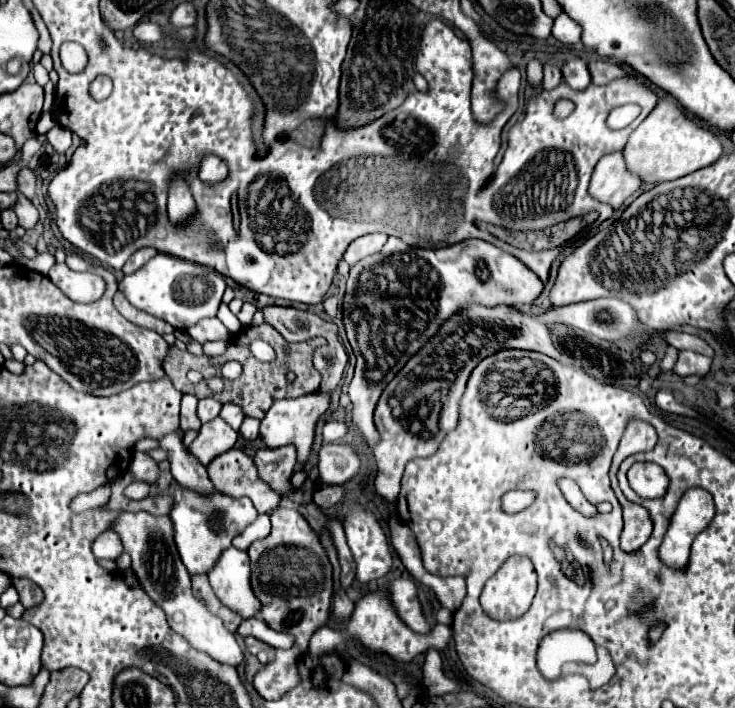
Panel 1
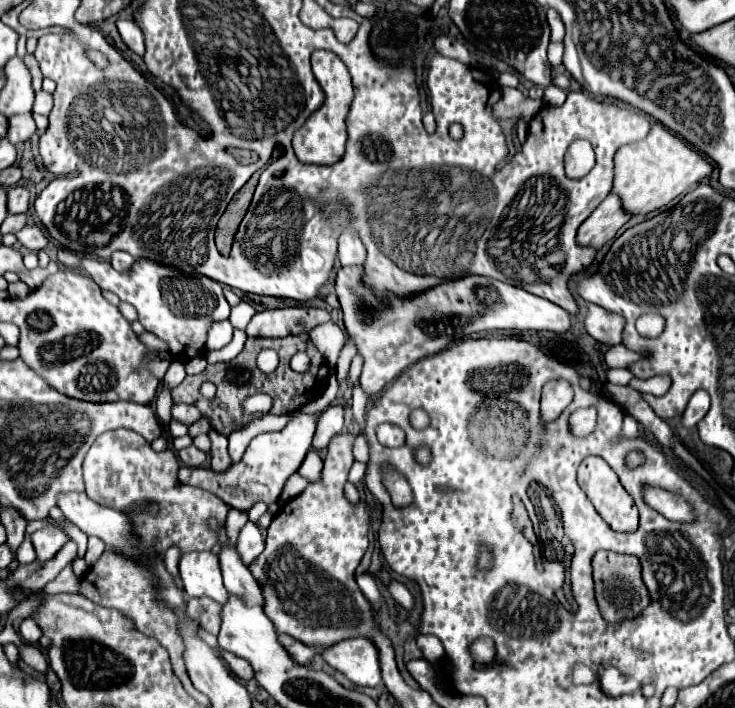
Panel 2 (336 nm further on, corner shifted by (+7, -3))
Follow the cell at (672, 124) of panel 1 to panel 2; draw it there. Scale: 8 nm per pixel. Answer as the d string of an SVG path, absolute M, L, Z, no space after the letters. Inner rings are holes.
M652 123L650 135L632 145L624 145L614 157L614 187L612 191L622 199L622 205L630 213L650 213L662 209L672 199L686 195L696 183L712 173L710 161L692 149L684 139L668 131L662 123Z

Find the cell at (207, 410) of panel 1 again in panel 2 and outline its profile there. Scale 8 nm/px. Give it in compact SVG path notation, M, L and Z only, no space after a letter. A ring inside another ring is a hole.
M178 403L178 405L172 407L172 417L182 421L182 423L186 423L186 425L192 425L192 423L196 423L202 417L202 413L200 413L200 409L196 405Z

